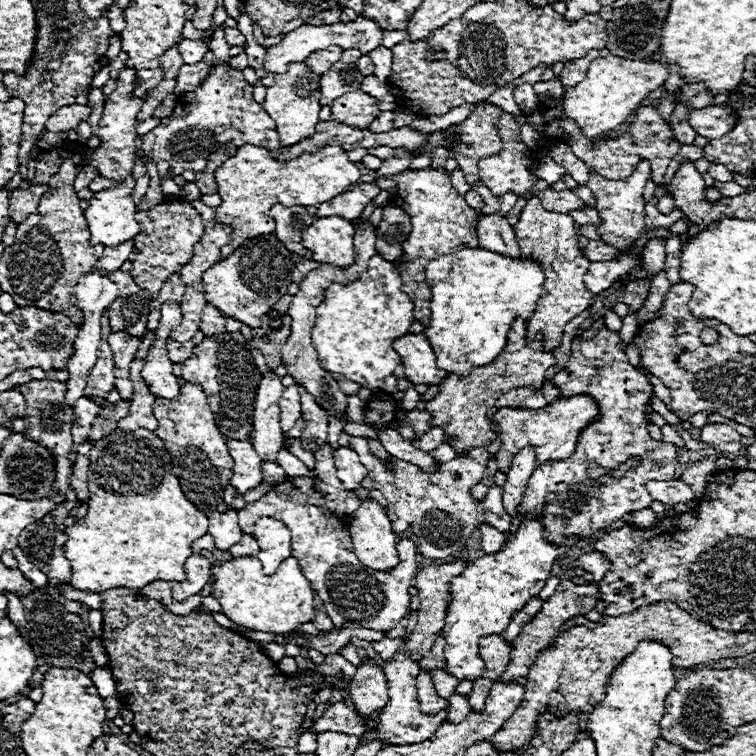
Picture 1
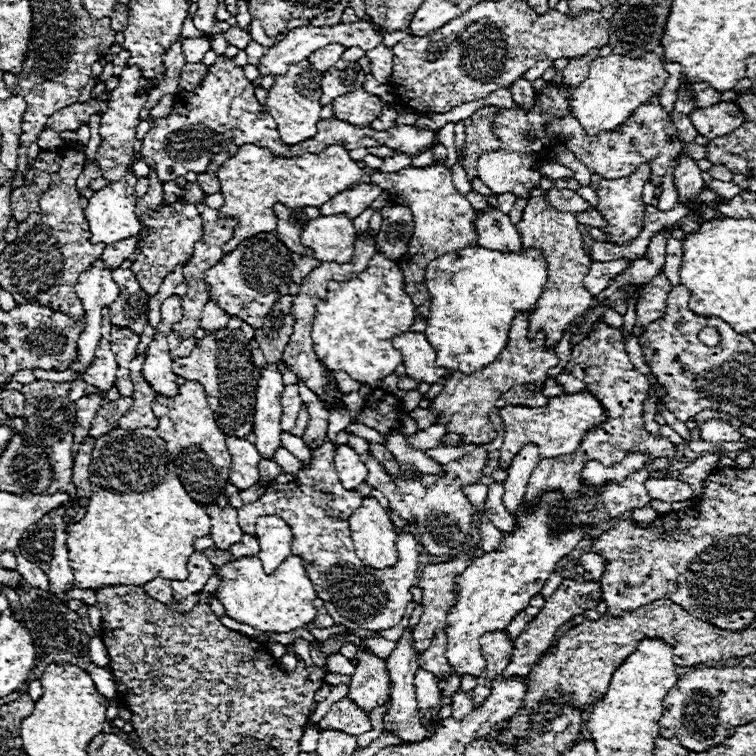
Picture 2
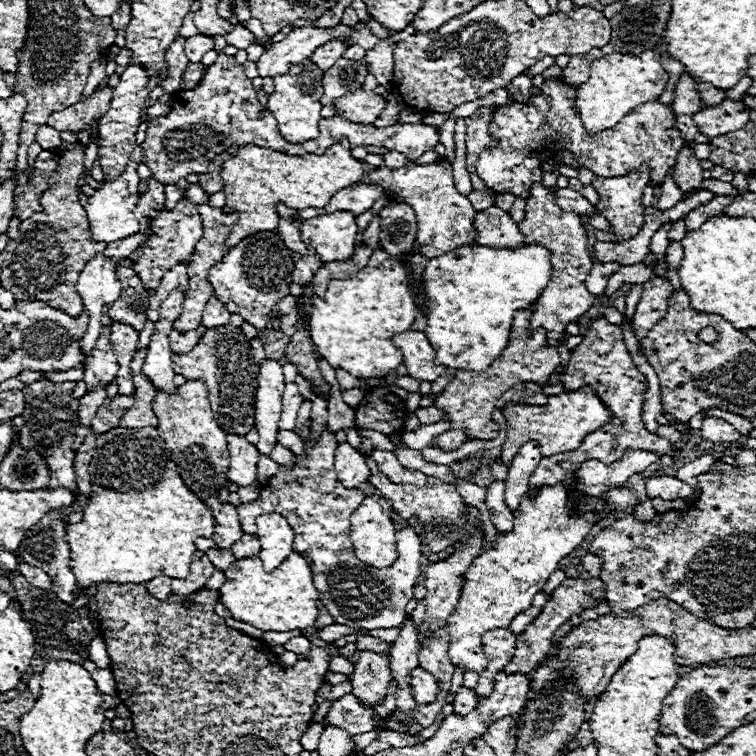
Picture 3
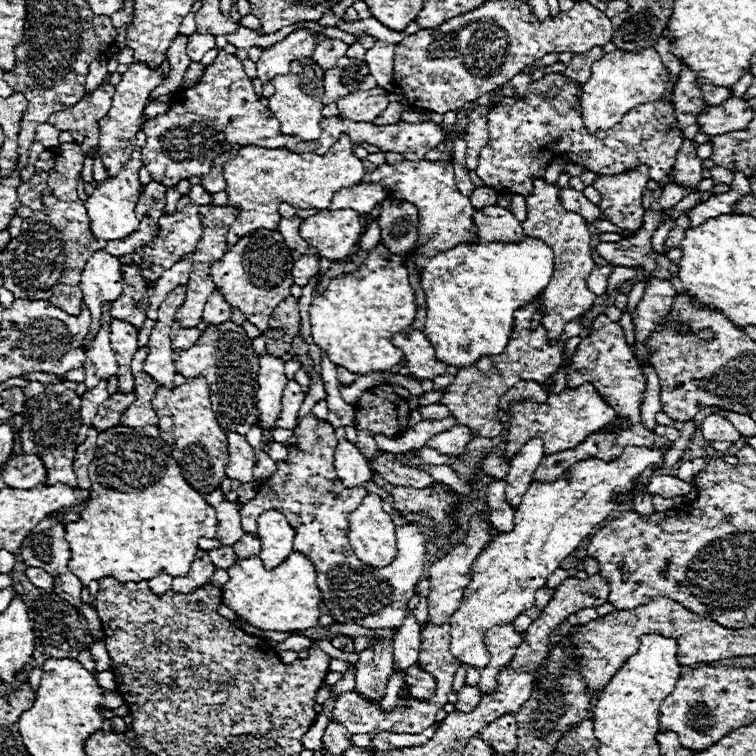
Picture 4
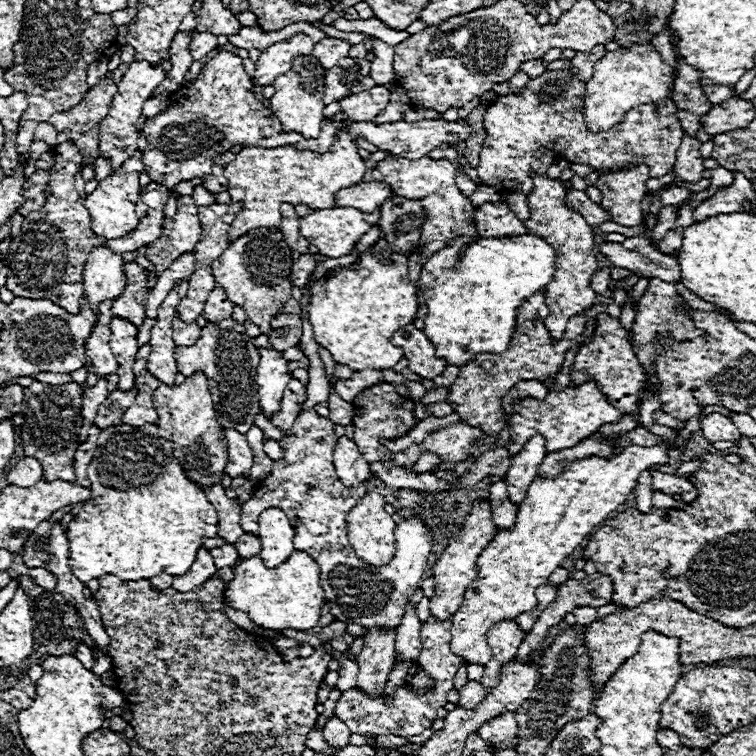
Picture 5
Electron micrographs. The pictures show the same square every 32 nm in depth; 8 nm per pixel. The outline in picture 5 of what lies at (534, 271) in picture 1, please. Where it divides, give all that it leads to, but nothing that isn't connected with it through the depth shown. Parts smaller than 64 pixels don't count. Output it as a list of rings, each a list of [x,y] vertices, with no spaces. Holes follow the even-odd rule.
[[[524,234],[520,238],[460,238],[452,246],[436,252],[430,260],[426,260],[418,286],[426,298],[426,320],[424,332],[428,340],[436,348],[436,356],[446,360],[452,366],[466,366],[478,354],[502,354],[510,340],[516,326],[516,310],[520,308],[522,300],[528,300],[554,276],[554,248],[546,244],[546,240]]]

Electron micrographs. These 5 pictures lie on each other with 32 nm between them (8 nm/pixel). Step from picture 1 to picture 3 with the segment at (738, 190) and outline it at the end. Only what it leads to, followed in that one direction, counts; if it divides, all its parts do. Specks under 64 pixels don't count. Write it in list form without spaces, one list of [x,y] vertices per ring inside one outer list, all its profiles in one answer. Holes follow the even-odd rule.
[[[714,179],[703,180],[701,189],[710,190],[716,195],[729,196],[736,194],[736,190],[731,183],[722,182]]]

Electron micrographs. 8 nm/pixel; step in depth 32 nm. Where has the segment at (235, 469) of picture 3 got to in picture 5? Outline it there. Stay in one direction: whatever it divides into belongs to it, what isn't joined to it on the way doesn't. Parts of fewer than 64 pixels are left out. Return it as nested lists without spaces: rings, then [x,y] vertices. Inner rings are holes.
[[[226,428],[226,442],[228,442],[228,452],[230,452],[230,460],[226,464],[226,474],[230,478],[246,478],[250,480],[250,468],[252,468],[252,462],[254,462],[254,454],[252,454],[252,448],[250,444],[246,442],[246,436],[236,432],[236,430],[230,430]]]

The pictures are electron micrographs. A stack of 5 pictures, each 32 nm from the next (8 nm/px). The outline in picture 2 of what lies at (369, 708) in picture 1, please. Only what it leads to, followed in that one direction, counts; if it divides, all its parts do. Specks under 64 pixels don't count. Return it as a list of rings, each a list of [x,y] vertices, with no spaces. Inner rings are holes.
[[[360,654],[360,662],[356,664],[356,672],[348,684],[348,696],[354,700],[358,708],[364,712],[372,712],[378,706],[388,702],[388,670],[386,660],[374,654]]]

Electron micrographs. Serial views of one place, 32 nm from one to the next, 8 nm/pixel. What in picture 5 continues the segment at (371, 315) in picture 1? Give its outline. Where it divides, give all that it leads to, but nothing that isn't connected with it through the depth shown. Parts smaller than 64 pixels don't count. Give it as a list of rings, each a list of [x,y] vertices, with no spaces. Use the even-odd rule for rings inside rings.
[[[378,240],[354,270],[342,270],[336,276],[314,282],[310,302],[310,324],[314,340],[326,348],[334,362],[358,370],[386,370],[404,358],[402,348],[390,342],[390,336],[412,324],[418,312],[416,288],[408,278],[408,256],[394,252],[384,240]]]

